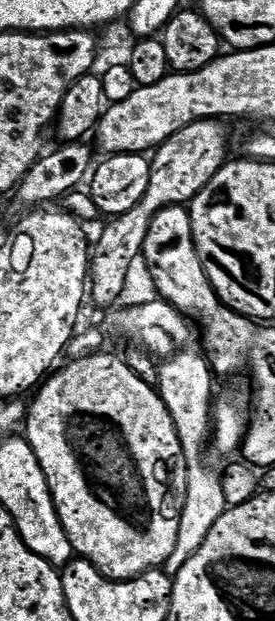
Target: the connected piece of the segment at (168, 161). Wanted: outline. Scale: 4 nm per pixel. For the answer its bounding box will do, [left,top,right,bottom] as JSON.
[88,119,228,308]

